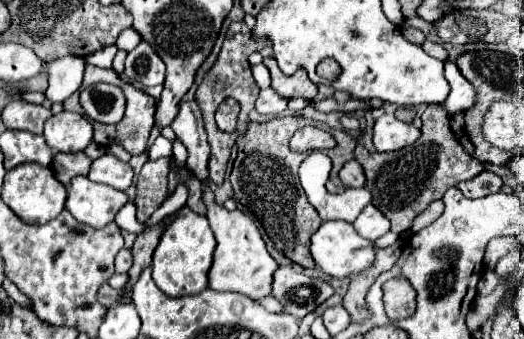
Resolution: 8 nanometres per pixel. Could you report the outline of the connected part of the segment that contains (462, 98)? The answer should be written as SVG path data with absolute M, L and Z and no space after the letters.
M447 62L445 66L445 78L449 80L451 84L451 94L449 98L441 104L443 110L449 114L457 114L461 110L469 110L473 104L477 104L477 90L473 86L469 86L469 82L461 76L457 64L453 62Z

